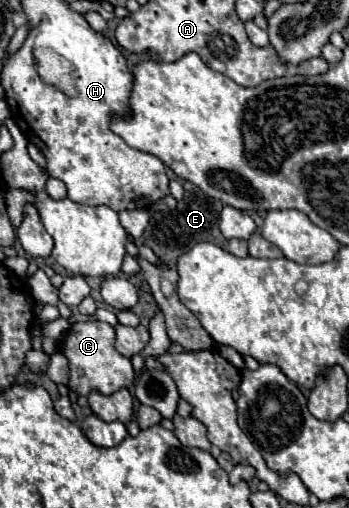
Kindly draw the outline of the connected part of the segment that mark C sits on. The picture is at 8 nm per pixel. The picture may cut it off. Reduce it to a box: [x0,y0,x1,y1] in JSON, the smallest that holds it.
[59,320,135,396]

